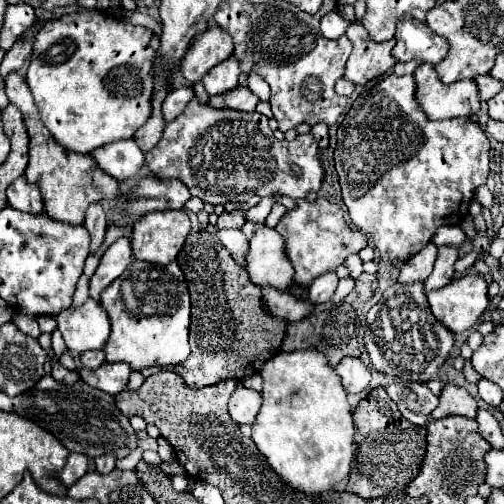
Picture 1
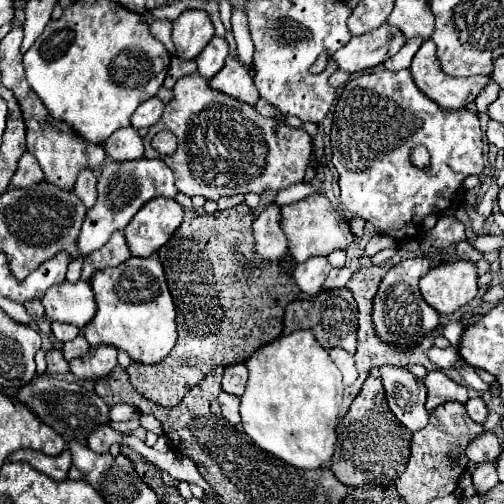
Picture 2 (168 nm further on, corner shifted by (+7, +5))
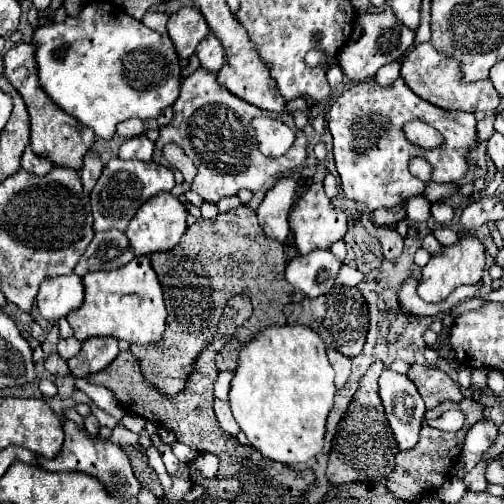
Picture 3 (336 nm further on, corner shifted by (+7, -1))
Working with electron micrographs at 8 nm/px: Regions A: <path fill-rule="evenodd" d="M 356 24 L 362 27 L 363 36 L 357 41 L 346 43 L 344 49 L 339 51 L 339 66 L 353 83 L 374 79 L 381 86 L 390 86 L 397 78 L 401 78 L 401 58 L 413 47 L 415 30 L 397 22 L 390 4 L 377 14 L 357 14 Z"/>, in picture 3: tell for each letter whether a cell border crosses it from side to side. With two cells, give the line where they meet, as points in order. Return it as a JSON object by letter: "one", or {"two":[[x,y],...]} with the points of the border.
{"A":{"two":[[400,60],[384,64],[374,74],[374,78]]}}

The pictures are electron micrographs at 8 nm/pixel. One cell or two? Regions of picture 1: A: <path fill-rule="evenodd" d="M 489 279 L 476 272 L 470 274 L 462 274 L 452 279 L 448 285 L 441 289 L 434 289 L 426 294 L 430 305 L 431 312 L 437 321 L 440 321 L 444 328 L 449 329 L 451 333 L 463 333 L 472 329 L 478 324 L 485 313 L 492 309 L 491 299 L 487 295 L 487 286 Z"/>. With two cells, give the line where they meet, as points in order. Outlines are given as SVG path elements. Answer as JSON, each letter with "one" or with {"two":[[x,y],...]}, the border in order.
{"A":"one"}

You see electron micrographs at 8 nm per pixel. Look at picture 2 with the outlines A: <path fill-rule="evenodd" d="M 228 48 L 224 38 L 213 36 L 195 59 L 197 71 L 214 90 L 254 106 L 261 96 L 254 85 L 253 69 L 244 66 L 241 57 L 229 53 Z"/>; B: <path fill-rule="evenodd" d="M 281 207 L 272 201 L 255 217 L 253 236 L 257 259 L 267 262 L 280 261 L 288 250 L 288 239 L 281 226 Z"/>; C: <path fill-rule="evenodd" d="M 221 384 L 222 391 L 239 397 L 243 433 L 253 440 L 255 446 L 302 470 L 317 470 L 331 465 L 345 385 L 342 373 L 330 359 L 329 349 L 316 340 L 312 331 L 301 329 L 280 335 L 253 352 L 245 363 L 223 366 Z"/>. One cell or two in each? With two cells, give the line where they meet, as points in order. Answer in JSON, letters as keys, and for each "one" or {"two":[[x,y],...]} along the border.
{"A":{"two":[[229,53],[224,60],[223,66],[209,81]]},"B":"one","C":{"two":[[245,363],[247,379],[239,397]]}}

